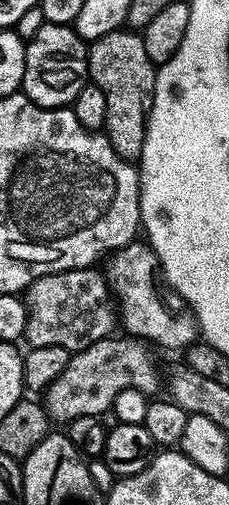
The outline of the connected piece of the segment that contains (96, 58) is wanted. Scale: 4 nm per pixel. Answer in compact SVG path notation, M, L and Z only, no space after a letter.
M121 27L110 35L102 35L88 45L88 76L91 84L97 85L106 95L106 123L103 134L108 138L110 147L123 161L139 162L142 147L148 130L148 110L152 104L152 93L156 90L157 66L152 64L150 55L146 55L144 38L139 32Z

